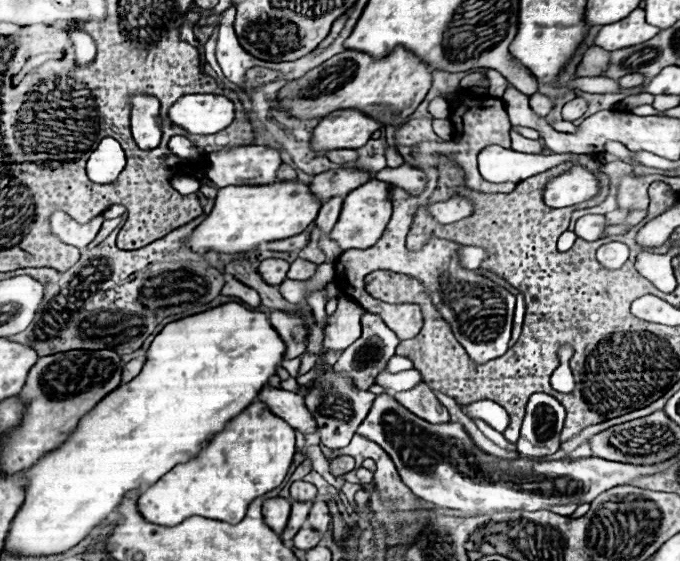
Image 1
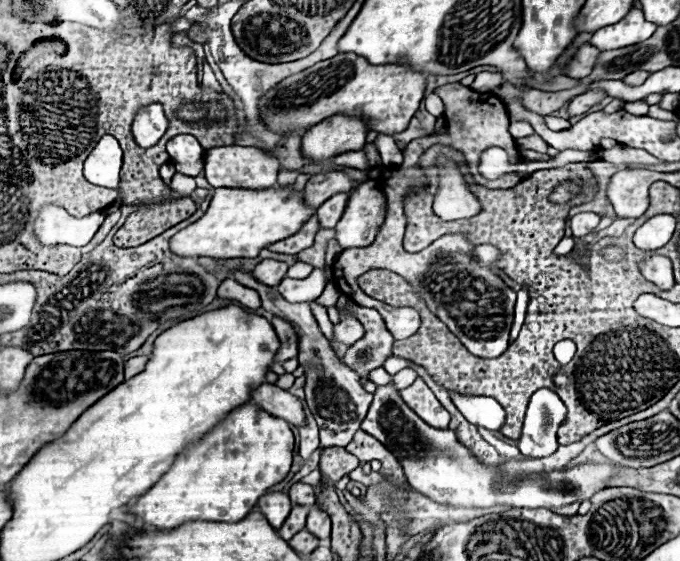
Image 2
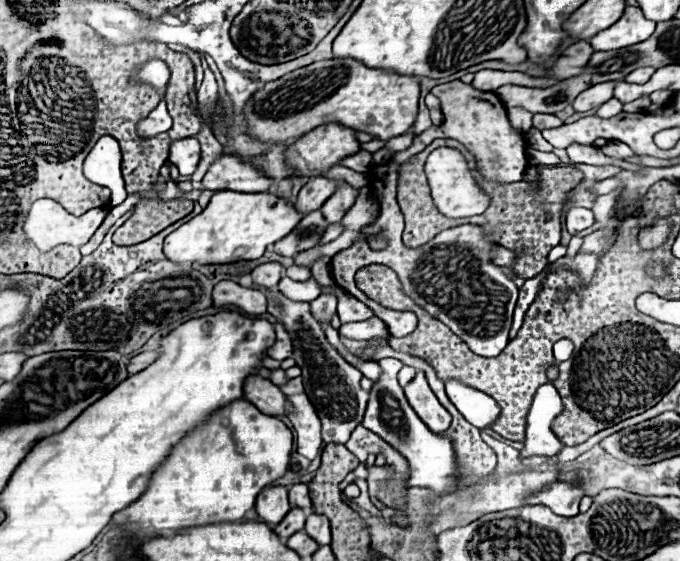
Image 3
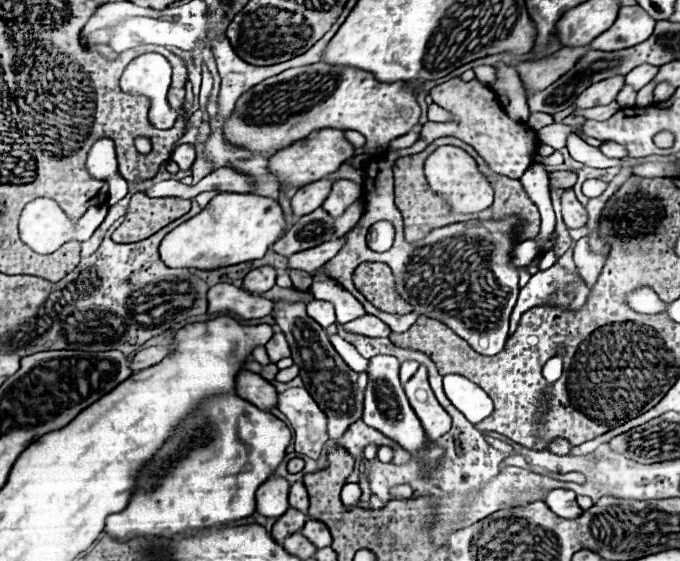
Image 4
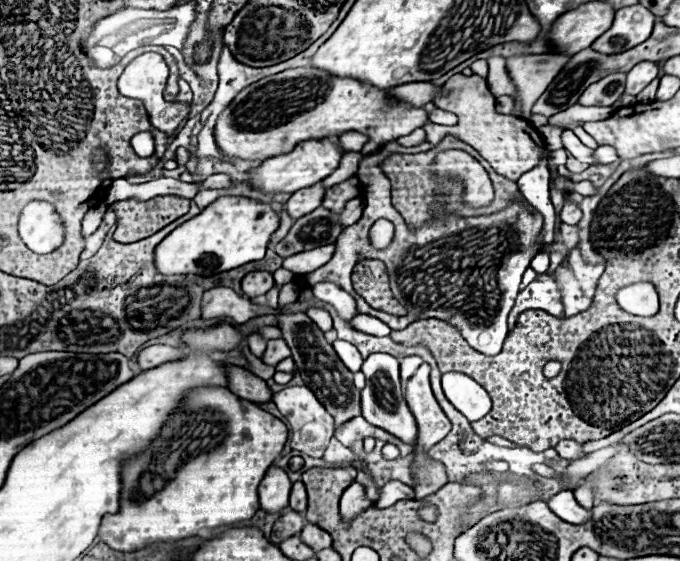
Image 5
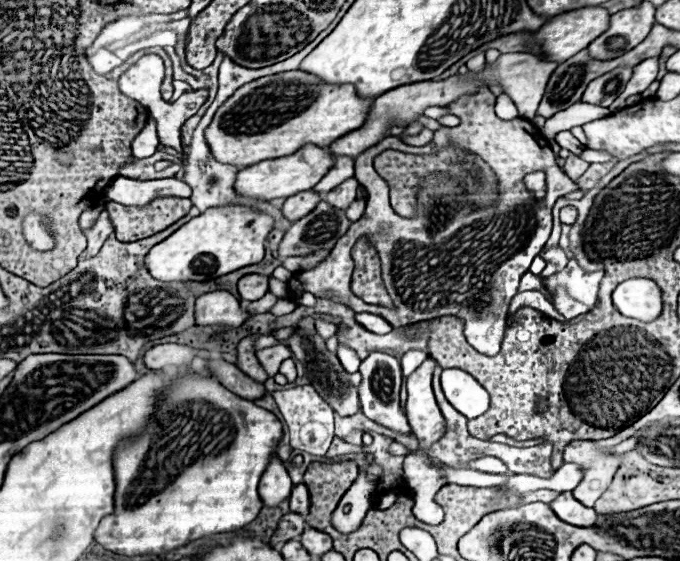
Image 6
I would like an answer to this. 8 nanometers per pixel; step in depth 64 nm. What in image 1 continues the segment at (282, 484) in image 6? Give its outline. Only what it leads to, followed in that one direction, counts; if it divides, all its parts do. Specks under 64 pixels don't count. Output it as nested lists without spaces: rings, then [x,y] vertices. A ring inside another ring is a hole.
[[[282,496],[276,498],[268,498],[262,502],[262,514],[264,514],[264,522],[276,532],[280,534],[288,522],[290,516],[290,502]]]

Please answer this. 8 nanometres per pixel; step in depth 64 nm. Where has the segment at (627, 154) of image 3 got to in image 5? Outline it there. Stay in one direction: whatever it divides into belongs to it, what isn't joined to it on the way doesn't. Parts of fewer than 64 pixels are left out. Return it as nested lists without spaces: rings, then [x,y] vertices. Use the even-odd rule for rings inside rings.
[[[598,146],[596,150],[594,150],[594,158],[598,160],[598,162],[612,162],[612,160],[616,160],[618,156],[616,156],[616,152],[614,152],[614,148],[612,146]]]

